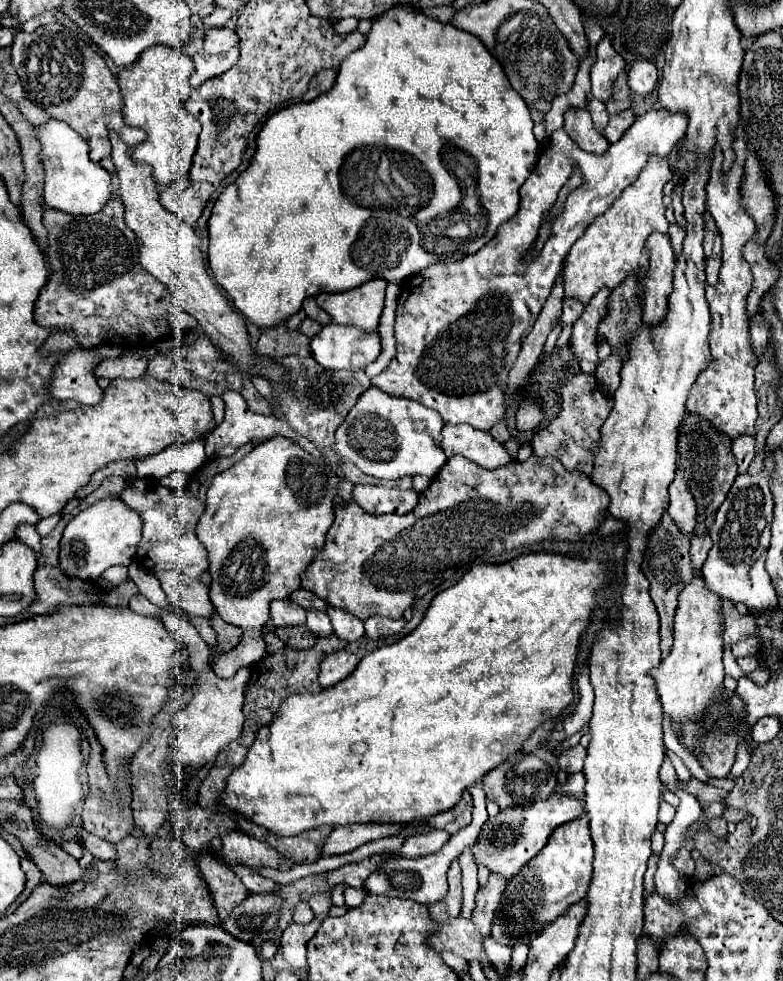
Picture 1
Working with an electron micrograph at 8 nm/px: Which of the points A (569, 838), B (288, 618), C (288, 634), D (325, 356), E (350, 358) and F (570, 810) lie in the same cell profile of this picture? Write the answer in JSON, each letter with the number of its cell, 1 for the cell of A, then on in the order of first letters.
{"A":1,"B":2,"C":3,"D":4,"E":4,"F":5}

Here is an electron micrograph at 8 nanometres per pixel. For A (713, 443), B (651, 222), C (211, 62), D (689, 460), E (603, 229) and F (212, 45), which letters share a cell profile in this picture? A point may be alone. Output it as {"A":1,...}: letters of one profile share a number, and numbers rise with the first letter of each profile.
{"A":1,"B":2,"C":3,"D":1,"E":2,"F":4}

